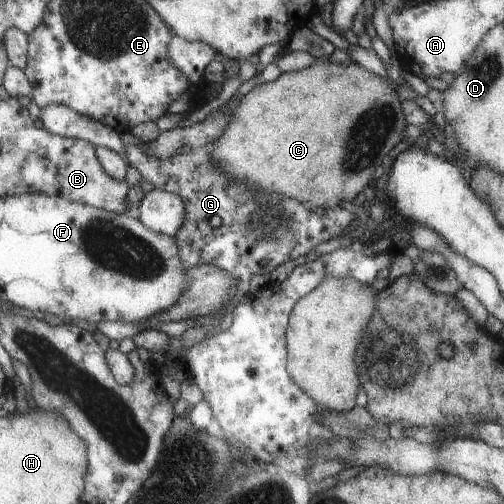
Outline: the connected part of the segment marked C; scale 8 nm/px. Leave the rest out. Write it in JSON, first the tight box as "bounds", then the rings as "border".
{"bounds":[209,59,405,209],"border":[[[321,59],[305,68],[280,73],[271,82],[255,85],[247,94],[242,96],[240,103],[234,108],[224,132],[211,142],[209,152],[212,161],[228,176],[228,183],[233,181],[241,182],[243,178],[247,178],[247,182],[259,184],[261,190],[283,194],[283,196],[296,201],[299,200],[299,202],[307,202],[308,205],[312,206],[311,209],[315,207],[326,209],[327,207],[334,207],[342,200],[353,200],[357,192],[367,184],[367,180],[371,178],[373,170],[381,165],[381,160],[387,156],[387,152],[401,140],[403,128],[405,128],[405,120],[403,120],[403,114],[401,114],[401,108],[399,108],[397,94],[395,94],[395,89],[387,81],[367,71],[367,69],[355,62],[337,64],[327,61],[327,59]]]}

